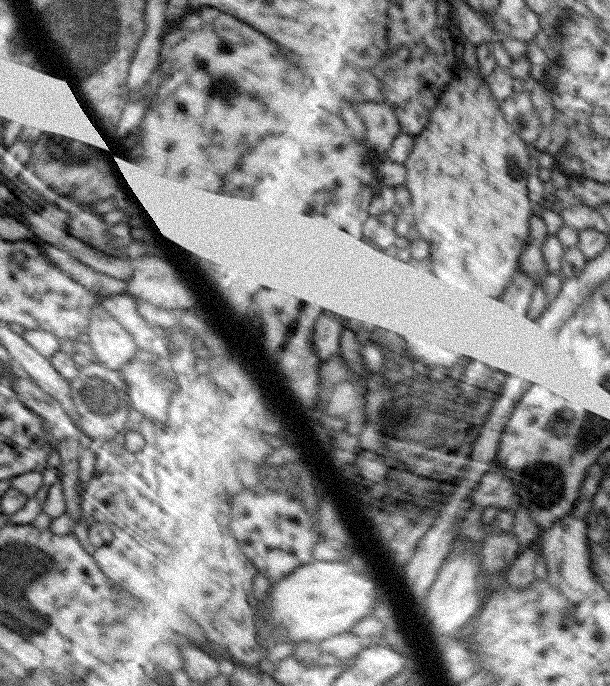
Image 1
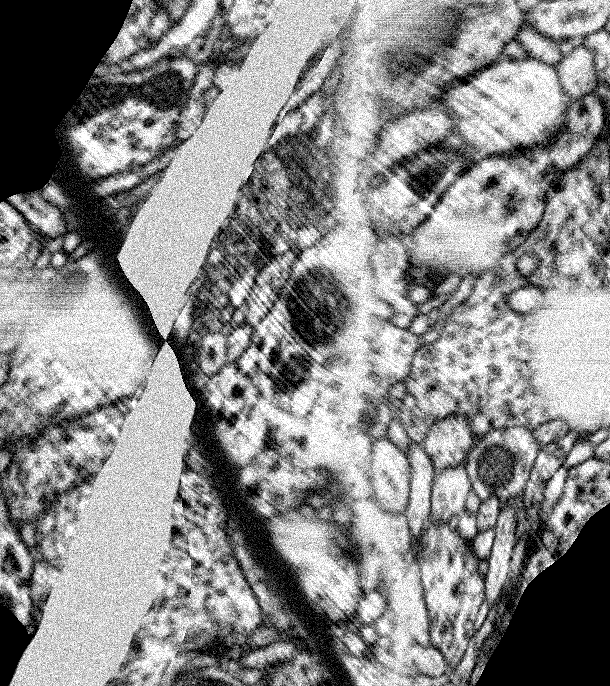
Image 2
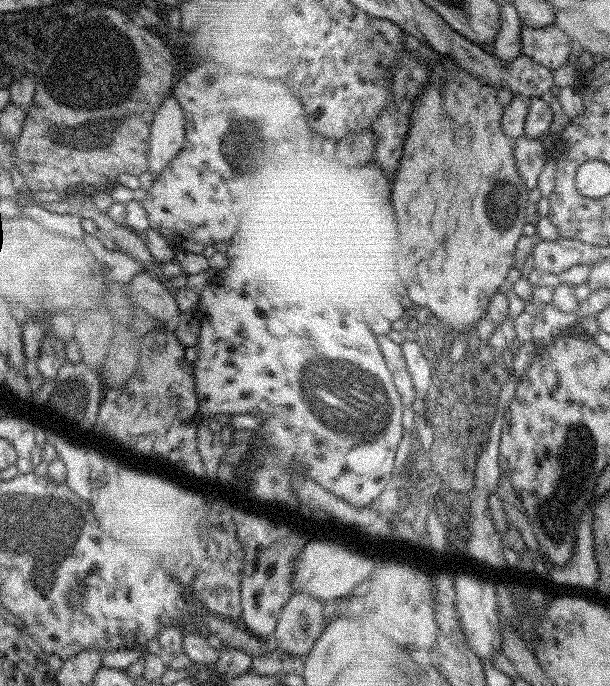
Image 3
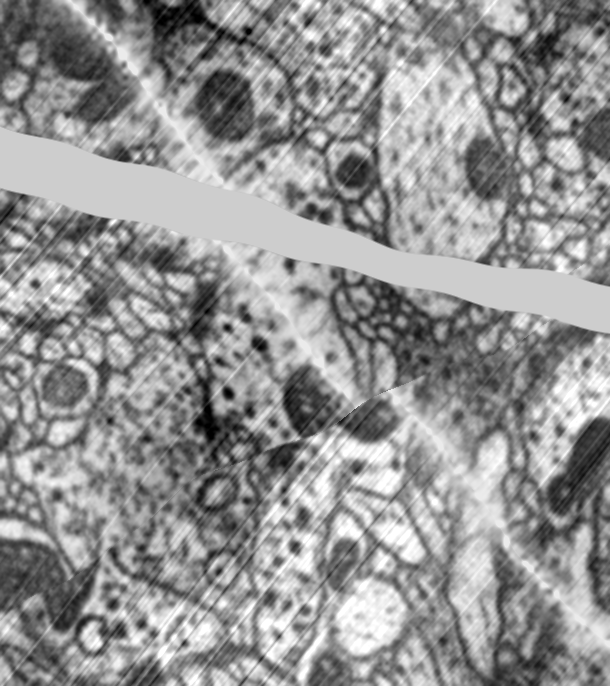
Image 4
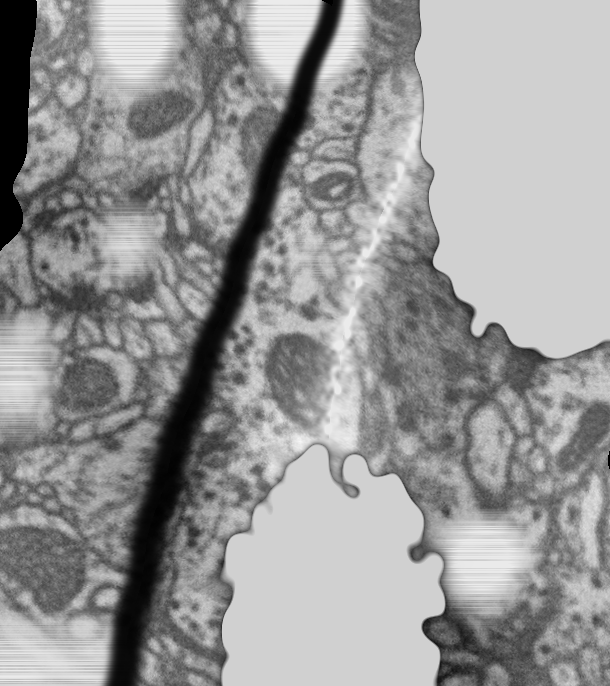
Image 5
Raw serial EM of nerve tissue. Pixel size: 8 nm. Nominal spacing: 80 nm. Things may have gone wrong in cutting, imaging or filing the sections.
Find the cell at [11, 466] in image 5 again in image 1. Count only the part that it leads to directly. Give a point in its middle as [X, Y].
[149, 500]

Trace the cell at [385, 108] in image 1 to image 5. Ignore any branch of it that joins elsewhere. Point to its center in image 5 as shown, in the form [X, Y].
[331, 183]

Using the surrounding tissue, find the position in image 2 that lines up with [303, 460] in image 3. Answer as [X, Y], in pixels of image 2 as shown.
[374, 261]

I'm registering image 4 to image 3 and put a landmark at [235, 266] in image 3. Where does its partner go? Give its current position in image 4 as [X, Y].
[226, 279]

